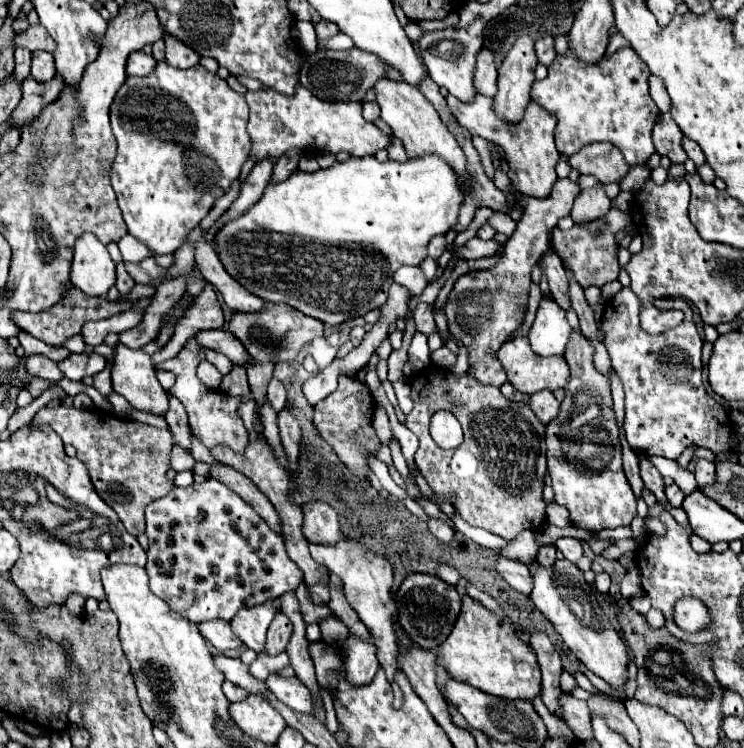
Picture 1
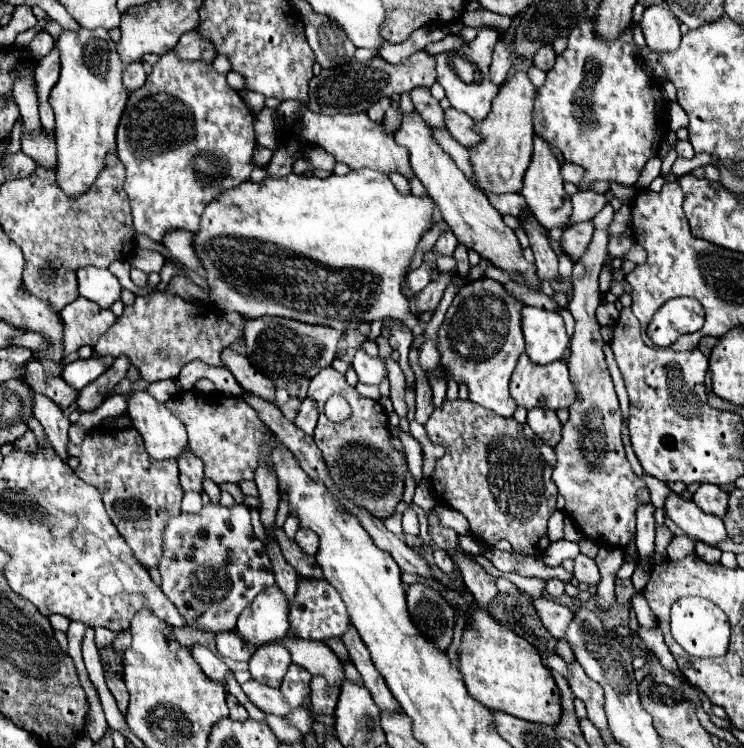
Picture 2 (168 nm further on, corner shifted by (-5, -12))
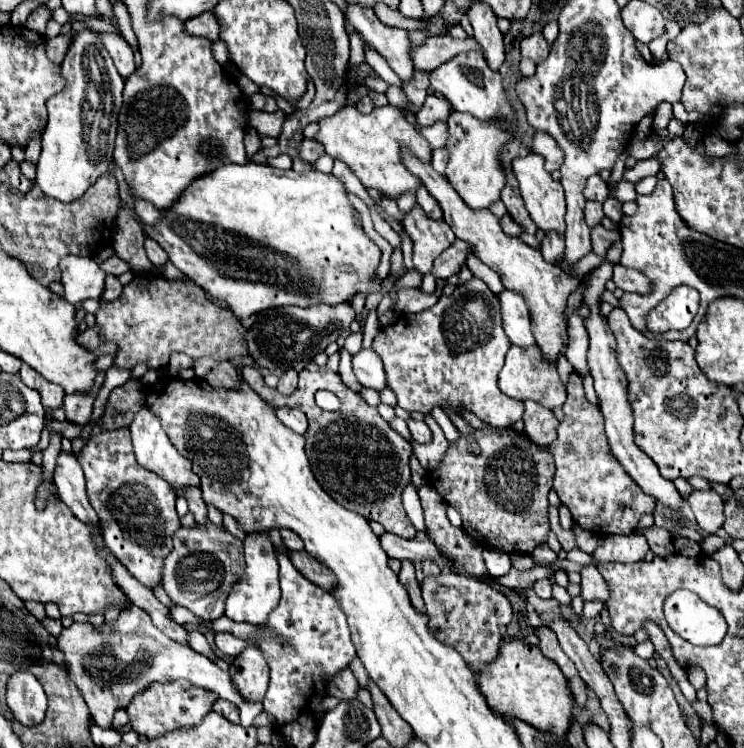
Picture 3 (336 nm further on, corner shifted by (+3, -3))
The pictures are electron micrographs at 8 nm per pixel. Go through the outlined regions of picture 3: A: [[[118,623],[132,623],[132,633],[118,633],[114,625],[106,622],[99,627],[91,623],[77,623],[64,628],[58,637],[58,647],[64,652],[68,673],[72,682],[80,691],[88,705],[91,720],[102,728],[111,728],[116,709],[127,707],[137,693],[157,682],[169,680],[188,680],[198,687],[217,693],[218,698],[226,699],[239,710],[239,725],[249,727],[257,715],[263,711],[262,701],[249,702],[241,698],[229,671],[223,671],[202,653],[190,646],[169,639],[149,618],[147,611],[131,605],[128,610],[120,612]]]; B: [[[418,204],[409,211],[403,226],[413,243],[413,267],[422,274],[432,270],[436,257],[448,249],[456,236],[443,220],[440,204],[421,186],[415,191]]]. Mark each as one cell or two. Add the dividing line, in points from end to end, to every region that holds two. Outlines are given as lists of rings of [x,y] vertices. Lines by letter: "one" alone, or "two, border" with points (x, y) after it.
A: one
B: two, border (417, 205), (430, 218), (442, 220)

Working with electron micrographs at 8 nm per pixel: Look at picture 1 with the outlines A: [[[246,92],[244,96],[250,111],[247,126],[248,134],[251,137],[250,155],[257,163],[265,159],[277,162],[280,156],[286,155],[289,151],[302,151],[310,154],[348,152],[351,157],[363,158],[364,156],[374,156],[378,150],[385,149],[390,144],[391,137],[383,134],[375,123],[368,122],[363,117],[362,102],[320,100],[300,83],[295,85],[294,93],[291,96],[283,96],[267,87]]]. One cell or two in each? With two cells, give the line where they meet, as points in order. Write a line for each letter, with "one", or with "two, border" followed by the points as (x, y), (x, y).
A: one

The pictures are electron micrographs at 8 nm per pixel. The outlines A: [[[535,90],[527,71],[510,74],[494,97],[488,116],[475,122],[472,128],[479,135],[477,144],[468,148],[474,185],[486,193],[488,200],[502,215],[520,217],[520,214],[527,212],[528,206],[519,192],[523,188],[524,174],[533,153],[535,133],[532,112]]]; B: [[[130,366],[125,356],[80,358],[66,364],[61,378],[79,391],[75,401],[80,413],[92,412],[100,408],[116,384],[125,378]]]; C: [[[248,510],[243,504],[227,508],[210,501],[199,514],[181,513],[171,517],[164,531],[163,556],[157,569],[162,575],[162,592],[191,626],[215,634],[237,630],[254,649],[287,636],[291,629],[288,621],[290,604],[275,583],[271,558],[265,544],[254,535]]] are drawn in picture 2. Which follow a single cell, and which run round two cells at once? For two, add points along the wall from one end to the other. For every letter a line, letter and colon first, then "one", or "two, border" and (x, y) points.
A: two, border (518, 193), (498, 194), (488, 192), (486, 194)
B: two, border (115, 359), (107, 369), (79, 391)
C: two, border (275, 583), (268, 585), (237, 616), (235, 629)

